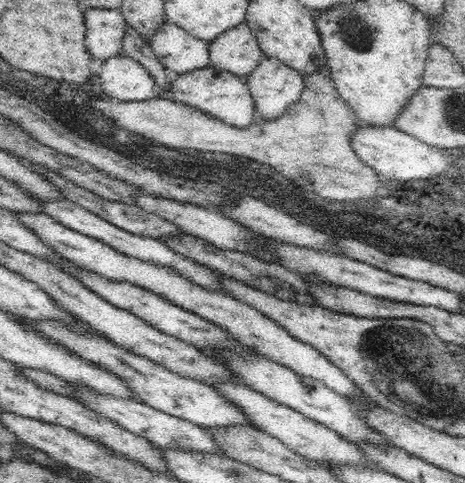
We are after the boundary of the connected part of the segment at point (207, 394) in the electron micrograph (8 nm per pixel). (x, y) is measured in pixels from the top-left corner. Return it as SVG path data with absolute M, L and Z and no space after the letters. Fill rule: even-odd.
M19 317L19 321L31 325L35 331L61 345L75 351L87 361L93 361L107 367L110 372L123 378L129 387L134 390L139 401L149 407L165 412L166 414L201 425L205 430L221 430L227 426L254 426L253 421L242 412L237 404L232 404L223 394L220 394L213 386L201 384L192 379L185 379L173 372L167 371L164 366L159 366L151 362L148 358L137 356L131 351L121 348L113 342L107 342L105 338L98 338L92 334L81 334L74 332L72 328L65 328L56 320L39 320L39 322L29 322L26 318Z

